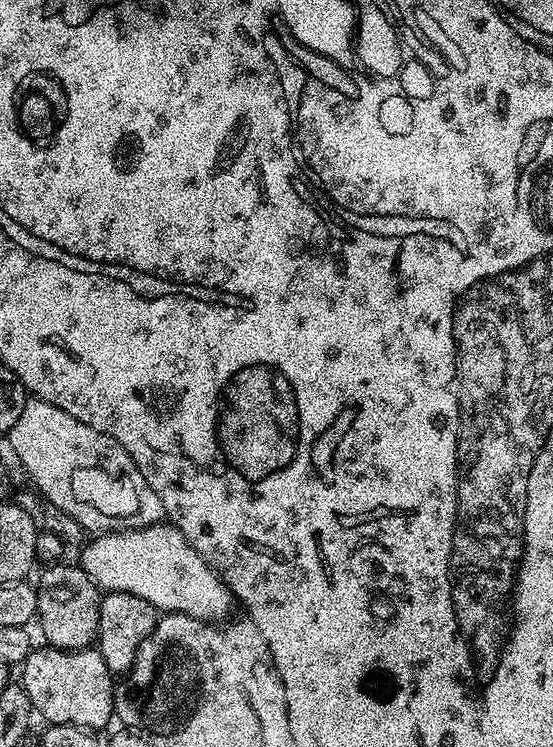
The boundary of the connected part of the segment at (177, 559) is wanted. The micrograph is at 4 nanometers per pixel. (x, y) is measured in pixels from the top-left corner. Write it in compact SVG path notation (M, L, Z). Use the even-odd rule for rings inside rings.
M161 522L145 528L128 526L125 529L125 532L109 530L97 535L95 537L97 540L90 541L80 556L79 563L82 565L84 573L95 580L104 592L138 594L138 598L146 598L146 602L153 604L161 613L184 612L195 620L224 622L233 615L233 613L231 614L232 604L234 608L232 591L224 585L221 576L200 557L198 550L194 550L194 546L190 546L190 542L186 542L186 538L175 524Z

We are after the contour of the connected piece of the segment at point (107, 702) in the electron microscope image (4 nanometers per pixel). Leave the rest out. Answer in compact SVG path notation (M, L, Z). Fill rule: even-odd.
M51 646L33 647L29 656L24 659L22 671L24 680L22 687L30 698L35 715L40 716L49 725L73 724L75 728L85 730L97 730L104 728L108 723L113 723L116 710L116 684L114 683L114 673L106 666L102 654L95 647L79 648L77 652L67 652L61 648Z

